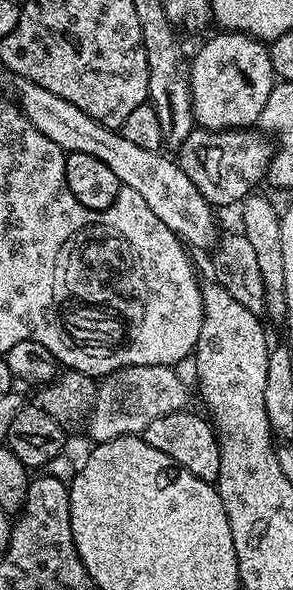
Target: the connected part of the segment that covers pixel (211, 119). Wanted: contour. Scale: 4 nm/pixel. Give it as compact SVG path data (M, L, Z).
M216 31L216 34L201 47L196 53L196 58L191 58L188 66L188 82L190 83L190 95L192 96L192 120L201 129L247 129L255 126L262 115L262 107L266 107L266 99L270 99L272 86L277 84L276 72L272 70L269 46L265 42L257 41L254 37L248 37L245 33L233 33L231 31Z

